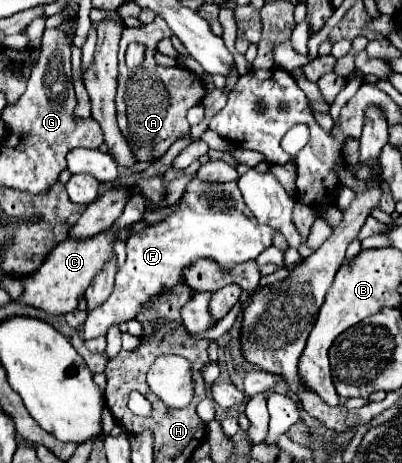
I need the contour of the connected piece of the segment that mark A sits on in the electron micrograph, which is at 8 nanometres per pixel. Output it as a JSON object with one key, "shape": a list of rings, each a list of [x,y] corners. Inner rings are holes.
{"shape":[[[155,16],[151,24],[143,24],[141,28],[123,28],[123,36],[119,42],[119,88],[115,94],[117,104],[117,122],[119,130],[131,144],[131,150],[137,158],[137,162],[147,162],[151,158],[161,158],[169,146],[179,140],[183,134],[189,132],[187,122],[187,110],[195,104],[199,104],[205,96],[203,80],[197,76],[183,76],[181,66],[159,66],[155,62],[154,55],[157,44],[165,37],[169,37],[172,31],[163,18]],[[129,42],[137,42],[145,46],[145,60],[139,70],[135,70],[135,76],[129,76],[129,68],[125,66],[125,50]]]}

